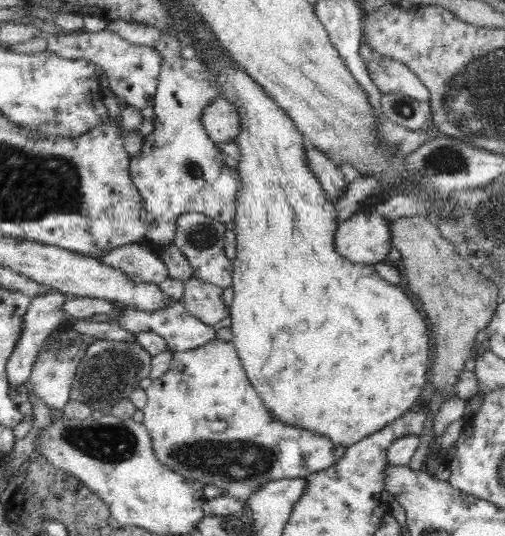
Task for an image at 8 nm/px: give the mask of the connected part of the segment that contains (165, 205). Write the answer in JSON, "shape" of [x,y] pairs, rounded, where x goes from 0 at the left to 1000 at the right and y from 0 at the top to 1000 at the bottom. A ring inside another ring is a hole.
{"shape":[[[222,37],[212,43],[212,56],[236,63],[246,75],[279,86],[309,90],[325,108],[317,125],[317,146],[311,170],[305,179],[305,213],[301,222],[305,243],[283,257],[279,284],[259,293],[255,315],[257,330],[265,338],[265,349],[273,351],[283,371],[285,390],[297,397],[297,429],[275,451],[299,465],[341,453],[347,442],[350,410],[356,401],[370,396],[398,396],[455,422],[467,407],[467,381],[471,375],[475,336],[469,315],[457,313],[444,302],[432,269],[416,259],[416,252],[404,241],[400,213],[404,205],[428,187],[440,181],[440,170],[432,162],[432,151],[412,129],[410,119],[390,104],[380,112],[360,108],[360,86],[356,73],[335,63],[321,63],[307,49],[281,41],[253,41],[251,37]]]}

